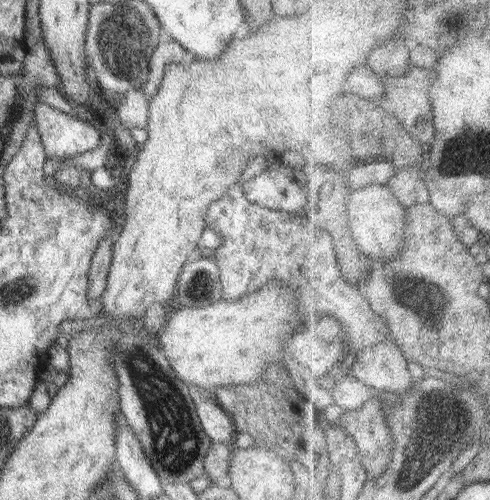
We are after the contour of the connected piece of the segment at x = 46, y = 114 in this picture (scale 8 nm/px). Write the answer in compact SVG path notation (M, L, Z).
M36 102L35 123L48 156L76 156L95 151L103 131L45 102Z

